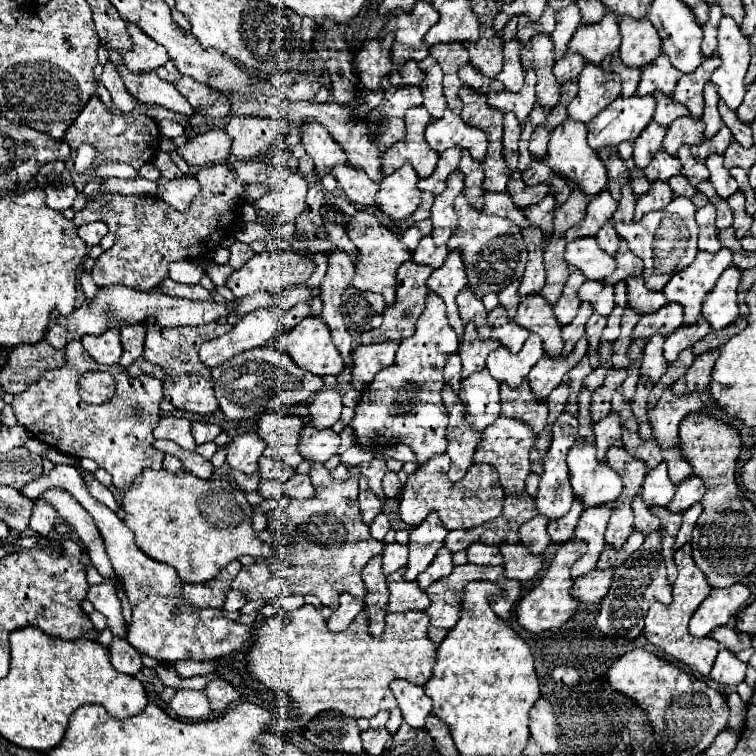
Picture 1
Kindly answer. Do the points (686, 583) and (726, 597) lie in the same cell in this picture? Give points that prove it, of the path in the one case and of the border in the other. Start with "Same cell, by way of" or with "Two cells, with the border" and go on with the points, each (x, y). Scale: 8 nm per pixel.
Two cells, with the border (709, 637), (695, 638), (689, 634), (688, 627), (691, 616), (703, 603), (703, 600), (709, 596), (712, 589)

